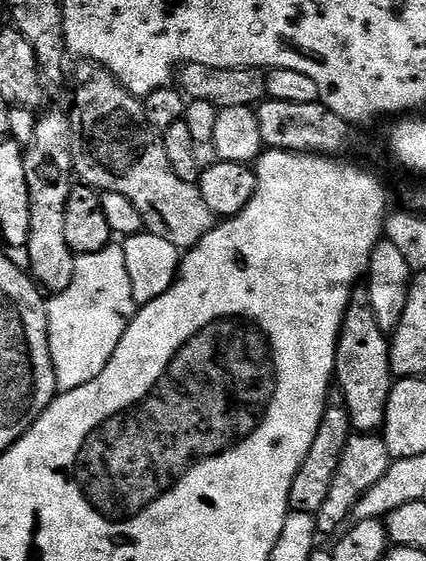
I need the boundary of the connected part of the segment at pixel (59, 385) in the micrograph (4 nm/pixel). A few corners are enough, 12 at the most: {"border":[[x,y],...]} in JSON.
{"border":[[122,244],[47,301],[56,390],[101,375],[137,306]]}

